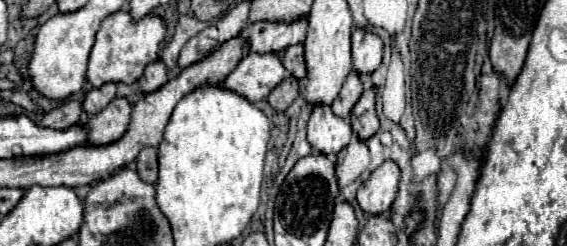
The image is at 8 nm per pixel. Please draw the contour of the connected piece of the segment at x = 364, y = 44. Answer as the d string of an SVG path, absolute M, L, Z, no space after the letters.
M355 29L351 35L351 55L353 55L353 71L357 75L371 75L379 63L381 63L381 55L383 55L383 41L373 35L367 33L363 29Z

